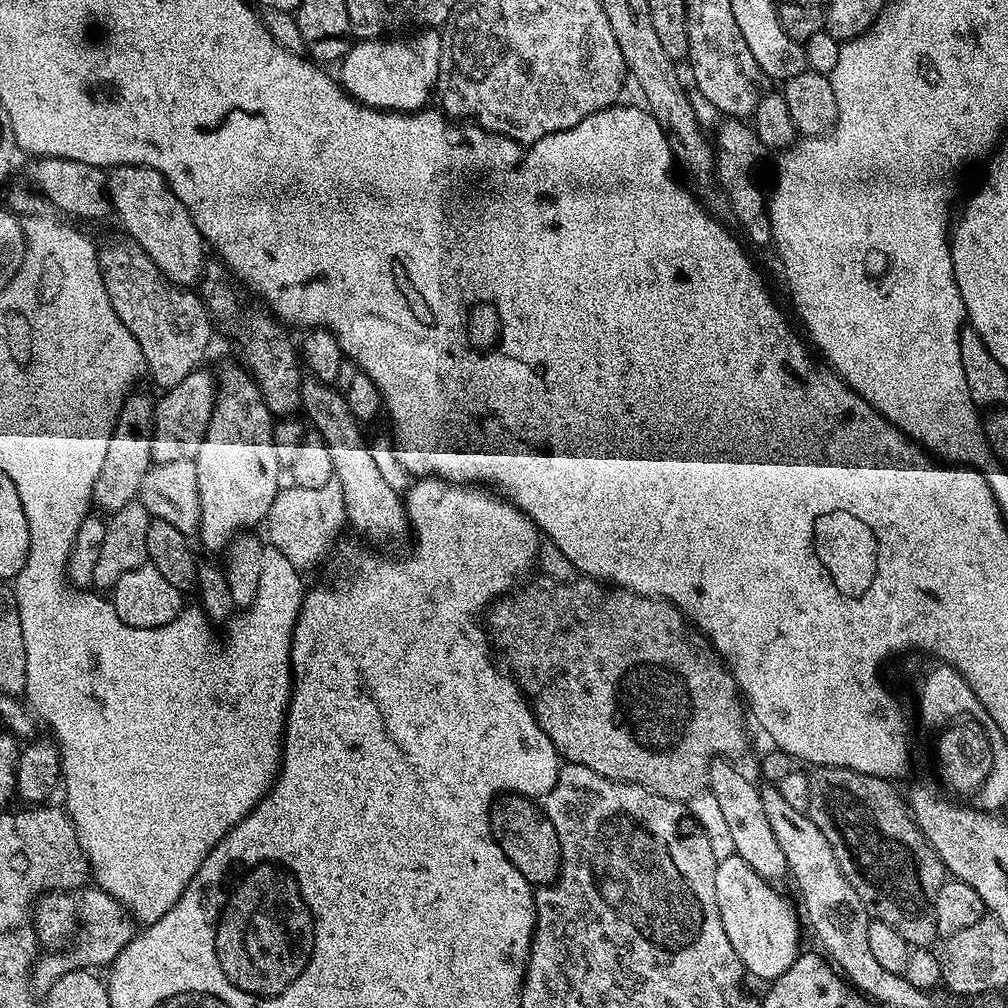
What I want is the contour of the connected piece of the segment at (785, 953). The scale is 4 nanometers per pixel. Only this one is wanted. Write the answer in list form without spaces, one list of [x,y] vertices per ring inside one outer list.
[[[728,854],[716,865],[714,890],[726,938],[730,938],[734,954],[744,963],[745,973],[763,982],[778,979],[802,952],[797,909],[795,912],[772,888],[775,887],[761,878],[741,856]]]

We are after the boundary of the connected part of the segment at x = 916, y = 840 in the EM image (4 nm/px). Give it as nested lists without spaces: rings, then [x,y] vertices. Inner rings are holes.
[[[827,766],[813,772],[806,780],[808,817],[826,834],[846,882],[862,898],[869,917],[894,926],[910,945],[931,945],[931,940],[937,939],[936,903],[946,873],[938,854],[912,819],[905,799],[880,776]]]

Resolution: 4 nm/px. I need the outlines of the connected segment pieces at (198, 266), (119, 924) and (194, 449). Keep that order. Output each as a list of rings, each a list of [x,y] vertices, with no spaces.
[[[120,164],[117,168],[108,172],[108,197],[112,199],[112,212],[120,219],[120,224],[125,228],[127,239],[138,242],[142,250],[162,270],[162,274],[167,280],[172,281],[177,286],[192,286],[204,275],[206,257],[204,248],[206,241],[201,236],[198,226],[194,226],[194,218],[182,206],[182,202],[174,194],[174,190],[166,182],[166,178],[158,170],[147,168],[141,164]]]
[[[88,886],[79,893],[78,912],[82,917],[82,927],[74,943],[63,950],[52,950],[44,954],[48,956],[41,955],[32,965],[32,987],[37,993],[47,994],[50,986],[54,986],[54,982],[58,982],[58,978],[67,972],[100,970],[103,964],[104,967],[111,965],[117,954],[131,942],[134,935],[131,912],[100,888]]]
[[[205,370],[186,374],[178,386],[167,389],[161,400],[155,401],[156,413],[152,419],[152,458],[157,464],[162,462],[182,462],[195,460],[200,447],[208,435],[212,421],[212,411],[216,405],[217,381]]]

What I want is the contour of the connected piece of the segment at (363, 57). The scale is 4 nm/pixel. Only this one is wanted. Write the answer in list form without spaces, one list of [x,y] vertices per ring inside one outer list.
[[[416,30],[391,38],[361,40],[353,43],[339,61],[338,79],[359,104],[368,108],[383,108],[386,112],[419,112],[431,101],[428,99],[433,99],[441,58],[442,42],[440,32],[436,30]]]

